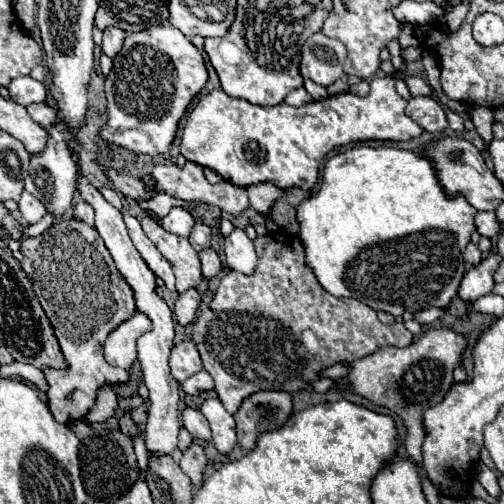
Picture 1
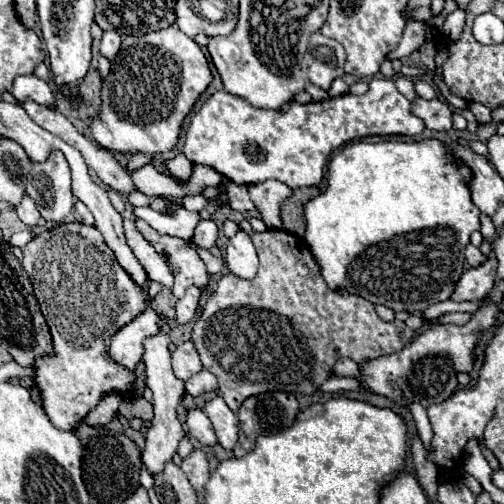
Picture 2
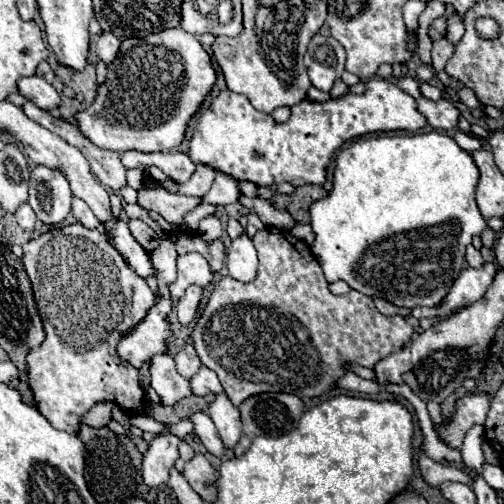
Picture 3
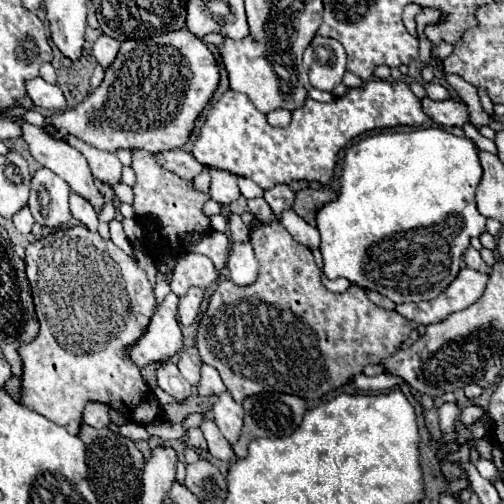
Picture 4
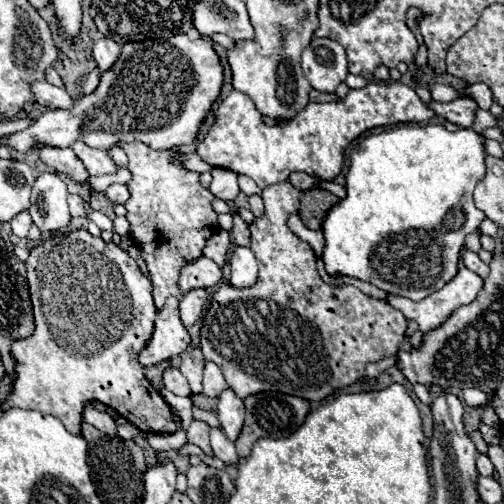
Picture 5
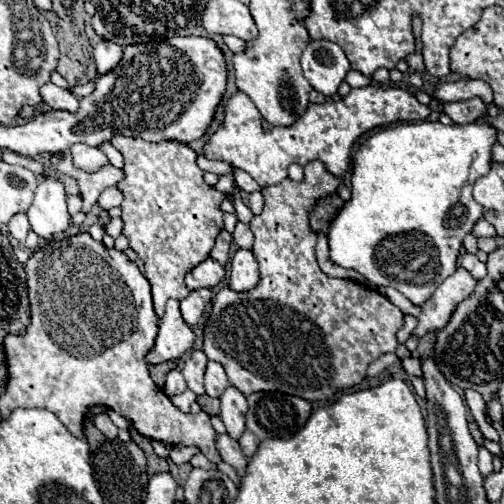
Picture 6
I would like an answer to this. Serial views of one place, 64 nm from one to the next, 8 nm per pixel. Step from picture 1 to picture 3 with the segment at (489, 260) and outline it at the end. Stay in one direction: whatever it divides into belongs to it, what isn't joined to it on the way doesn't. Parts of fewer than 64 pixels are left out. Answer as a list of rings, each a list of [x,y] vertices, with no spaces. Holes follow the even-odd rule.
[[[484,264],[478,270],[466,268],[466,270],[462,270],[458,280],[450,288],[448,296],[442,300],[444,306],[440,306],[440,308],[414,308],[412,316],[418,320],[426,318],[426,316],[436,316],[436,314],[446,316],[446,314],[452,314],[458,306],[470,306],[484,296],[484,292],[492,284],[494,276],[496,276],[494,264]]]

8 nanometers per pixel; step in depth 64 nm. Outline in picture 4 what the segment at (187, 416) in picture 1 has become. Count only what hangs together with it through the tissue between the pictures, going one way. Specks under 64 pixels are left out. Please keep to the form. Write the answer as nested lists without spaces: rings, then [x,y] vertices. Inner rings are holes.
[[[204,418],[198,426],[208,442],[208,452],[214,456],[214,458],[220,458],[222,462],[230,462],[234,458],[234,452],[232,452],[232,446],[224,440],[222,432],[216,428],[216,424],[210,420],[210,418]]]

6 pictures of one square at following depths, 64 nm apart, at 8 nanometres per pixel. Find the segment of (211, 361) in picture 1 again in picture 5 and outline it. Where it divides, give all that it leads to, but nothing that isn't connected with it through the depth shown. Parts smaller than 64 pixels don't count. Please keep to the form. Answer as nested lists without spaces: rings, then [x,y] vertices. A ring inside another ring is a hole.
[[[280,182],[262,190],[266,212],[262,218],[254,218],[250,224],[250,248],[260,264],[258,282],[250,288],[220,284],[202,322],[200,350],[208,362],[220,366],[228,388],[232,388],[238,398],[246,398],[258,392],[284,392],[318,402],[330,396],[334,390],[358,382],[364,376],[366,364],[394,356],[406,336],[408,320],[388,302],[374,300],[356,286],[336,288],[322,282],[316,270],[316,256],[312,248],[296,238],[286,226],[288,216],[296,212],[300,194],[302,192],[296,190],[290,182]]]

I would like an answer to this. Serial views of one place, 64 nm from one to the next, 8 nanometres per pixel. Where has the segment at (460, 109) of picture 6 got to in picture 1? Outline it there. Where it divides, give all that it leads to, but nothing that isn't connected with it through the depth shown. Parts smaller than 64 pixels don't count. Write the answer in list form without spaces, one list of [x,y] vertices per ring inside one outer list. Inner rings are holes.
[[[416,96],[408,100],[406,116],[410,116],[420,128],[428,132],[444,132],[448,128],[442,104],[430,96]]]

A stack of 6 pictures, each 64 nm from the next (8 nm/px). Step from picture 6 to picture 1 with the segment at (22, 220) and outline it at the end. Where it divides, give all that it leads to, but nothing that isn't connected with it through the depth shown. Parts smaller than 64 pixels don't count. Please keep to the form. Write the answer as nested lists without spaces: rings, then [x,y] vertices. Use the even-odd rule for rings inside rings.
[[[26,190],[22,192],[22,198],[20,198],[18,206],[20,206],[20,212],[22,212],[22,216],[24,216],[24,220],[26,220],[28,224],[40,222],[42,216],[46,214],[44,204],[42,204],[34,194],[30,194],[30,192],[26,192]]]

